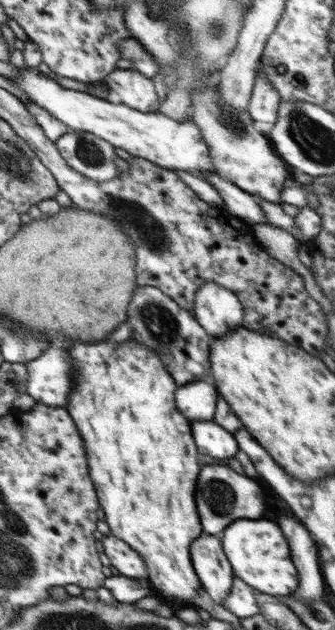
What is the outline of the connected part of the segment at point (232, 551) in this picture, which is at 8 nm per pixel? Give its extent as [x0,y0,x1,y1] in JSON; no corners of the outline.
[220,519,299,597]

